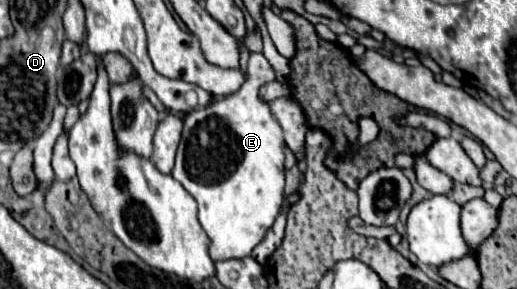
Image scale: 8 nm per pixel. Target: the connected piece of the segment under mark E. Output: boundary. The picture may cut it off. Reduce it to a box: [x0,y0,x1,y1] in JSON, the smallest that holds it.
[172,53,284,261]

